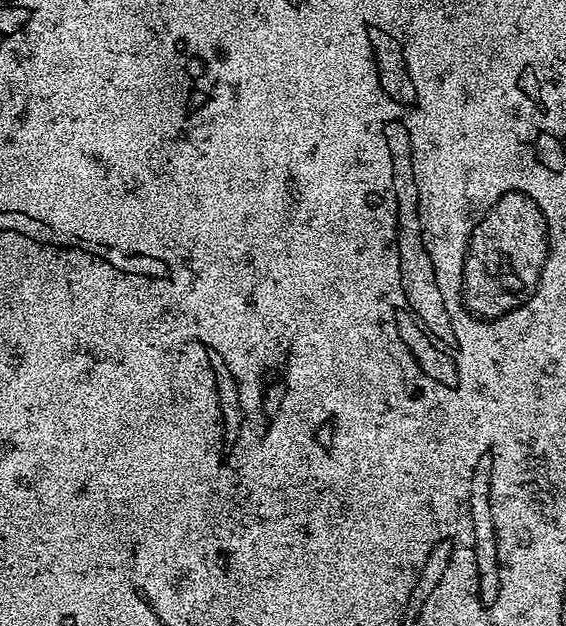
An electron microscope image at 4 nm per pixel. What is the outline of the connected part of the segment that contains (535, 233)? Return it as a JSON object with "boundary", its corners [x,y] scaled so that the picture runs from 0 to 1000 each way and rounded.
{"boundary":[[[892,307],[871,332],[848,350],[827,387],[827,412],[820,417],[820,463],[825,490],[843,508],[875,508],[905,497],[913,484],[940,471],[961,422],[968,415],[968,356],[958,335],[926,307]]]}

